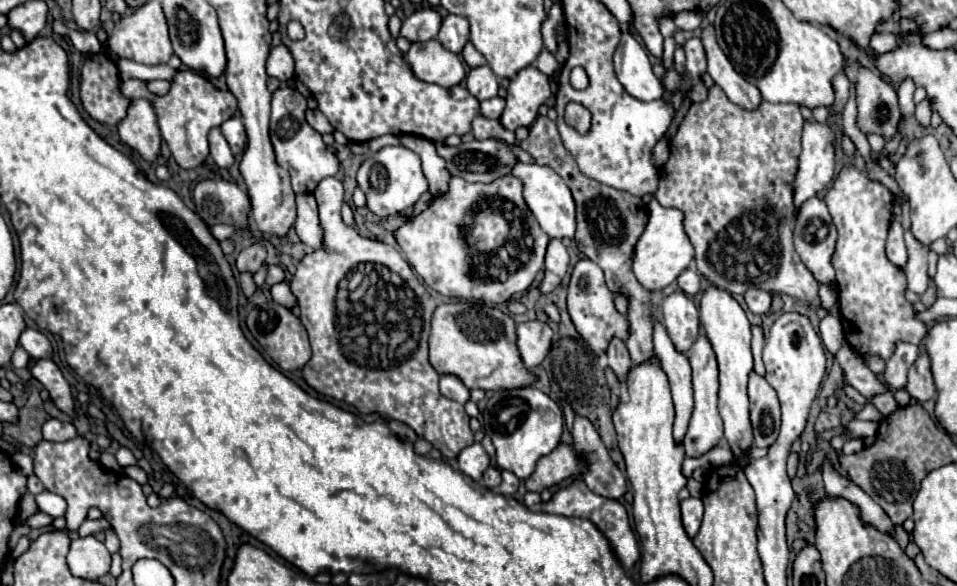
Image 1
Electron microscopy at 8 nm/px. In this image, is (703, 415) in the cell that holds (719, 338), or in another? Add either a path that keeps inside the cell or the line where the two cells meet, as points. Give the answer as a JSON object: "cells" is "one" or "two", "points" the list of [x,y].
{"cells":"two","points":[[701,331],[704,331],[706,338],[710,341],[717,360],[719,372],[717,407],[723,420],[725,441]]}

